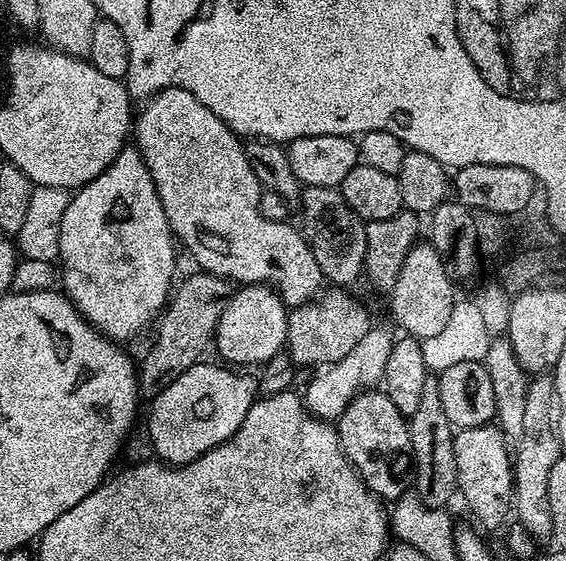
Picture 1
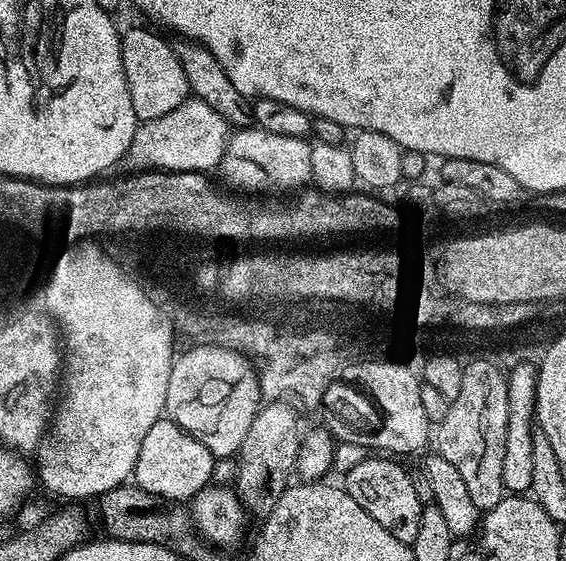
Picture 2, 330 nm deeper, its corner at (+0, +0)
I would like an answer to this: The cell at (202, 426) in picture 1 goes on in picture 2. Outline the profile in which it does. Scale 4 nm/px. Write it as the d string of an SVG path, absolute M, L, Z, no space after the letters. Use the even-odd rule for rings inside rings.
M161 418L150 426L146 438L142 438L142 450L138 450L138 462L134 473L136 487L146 490L164 502L188 502L209 487L214 457L198 438L182 430L173 420Z

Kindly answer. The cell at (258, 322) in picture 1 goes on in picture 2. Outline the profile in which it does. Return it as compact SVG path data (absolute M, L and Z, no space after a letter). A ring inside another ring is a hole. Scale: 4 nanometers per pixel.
M222 345L190 347L172 361L164 403L167 419L198 438L214 458L232 458L239 453L250 422L262 407L257 369L249 362L244 353Z

